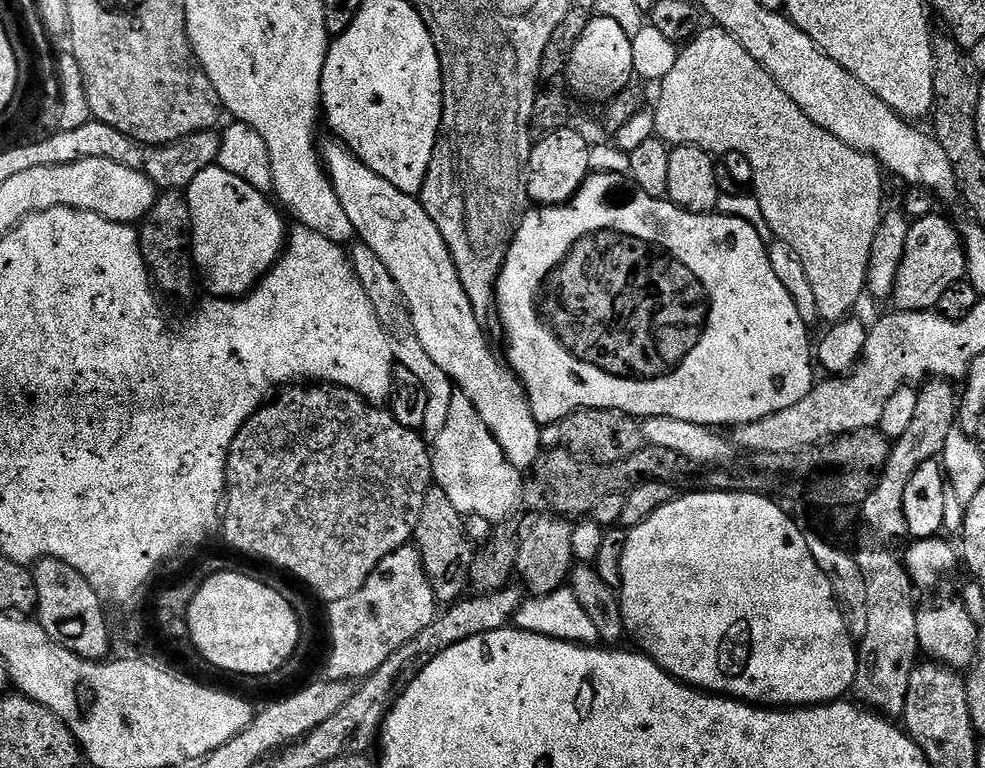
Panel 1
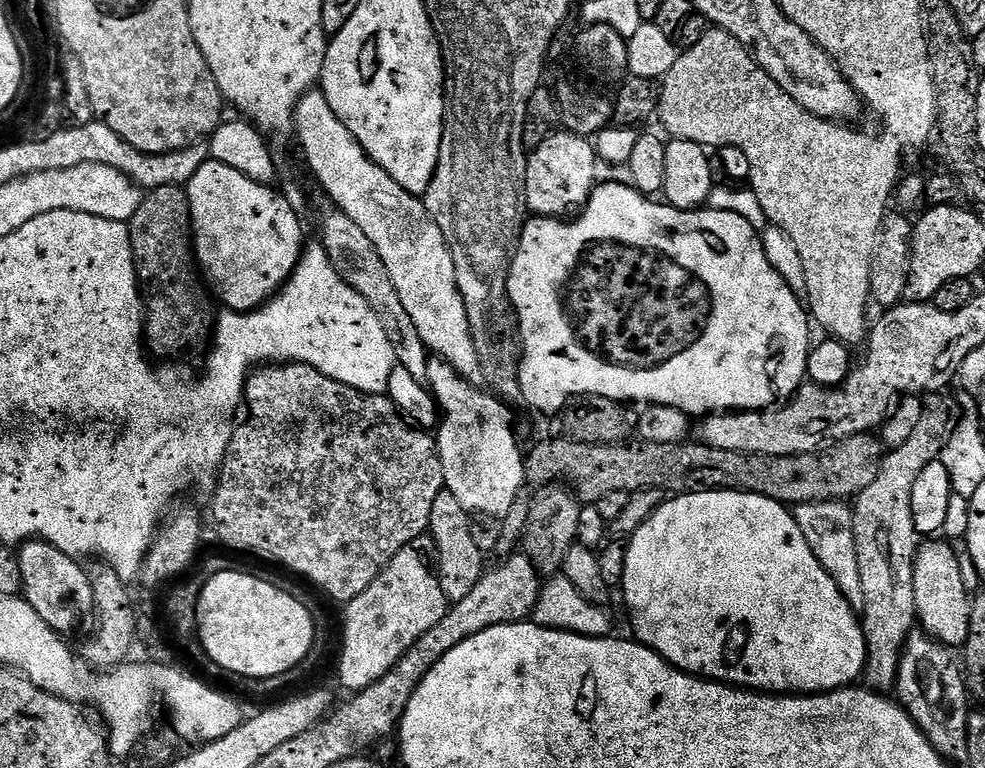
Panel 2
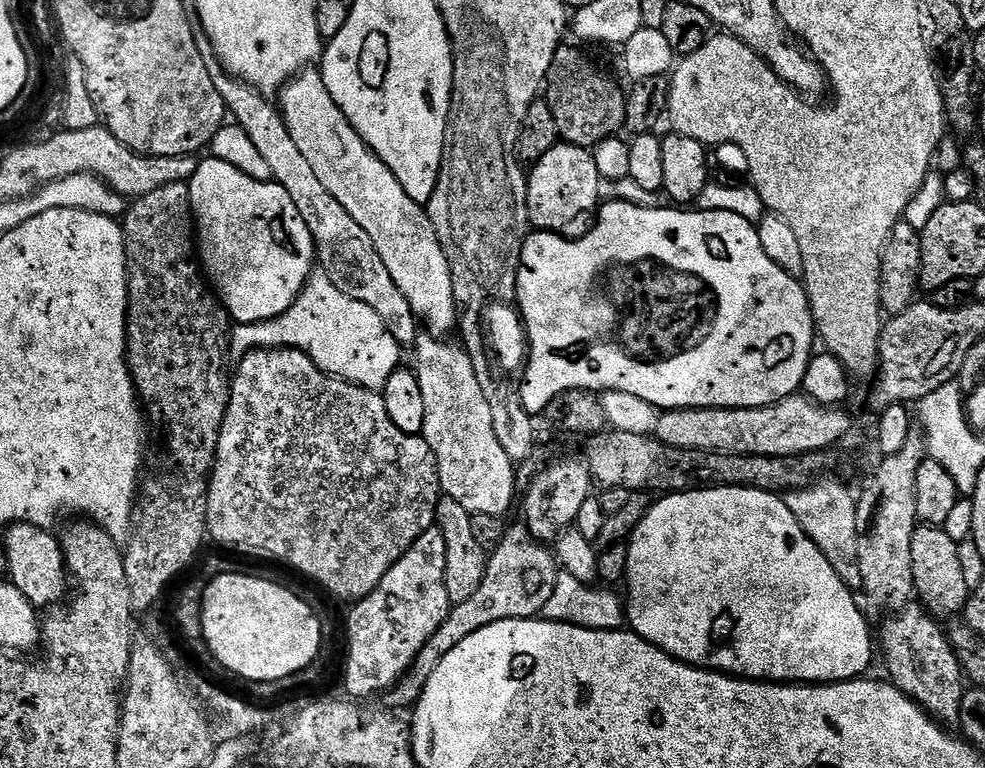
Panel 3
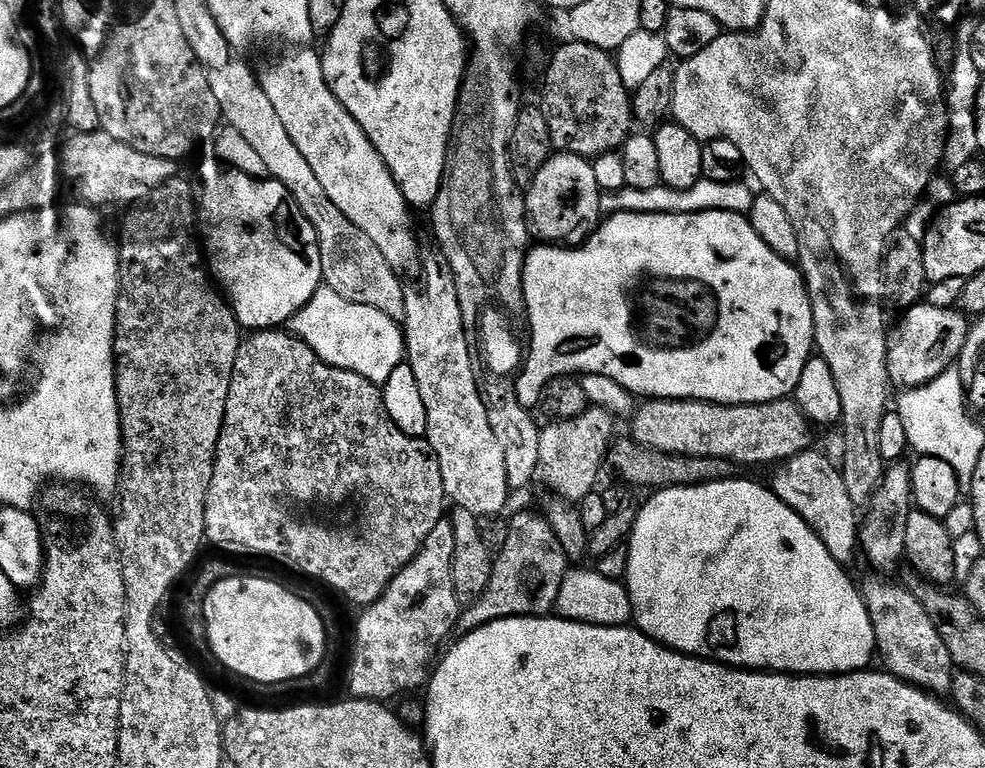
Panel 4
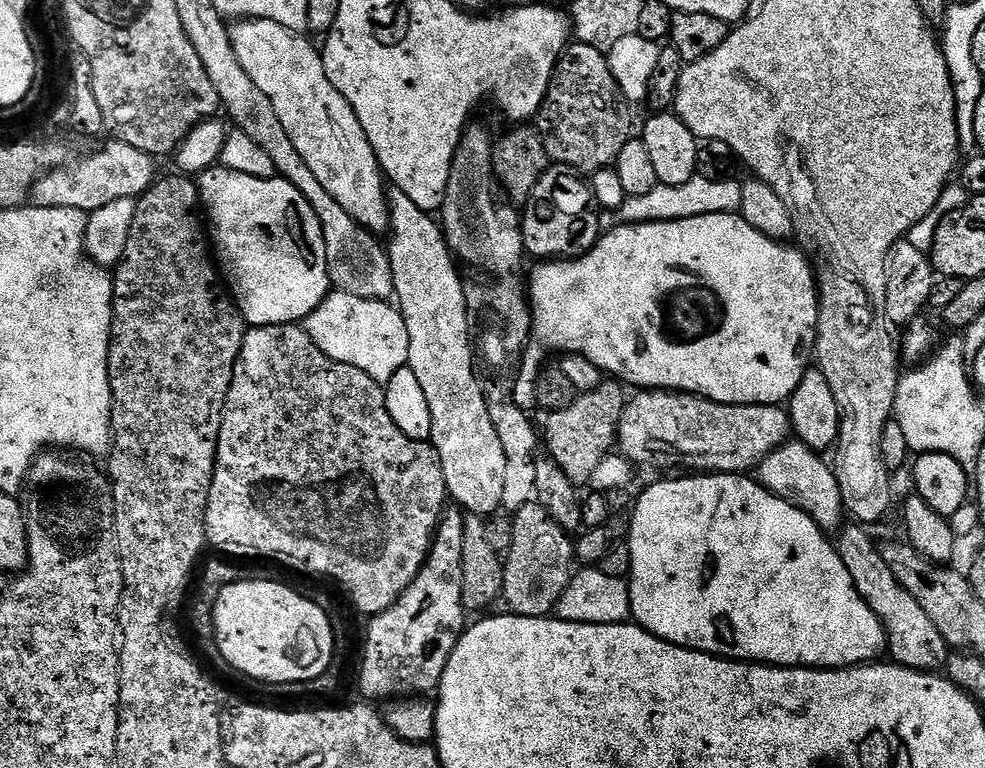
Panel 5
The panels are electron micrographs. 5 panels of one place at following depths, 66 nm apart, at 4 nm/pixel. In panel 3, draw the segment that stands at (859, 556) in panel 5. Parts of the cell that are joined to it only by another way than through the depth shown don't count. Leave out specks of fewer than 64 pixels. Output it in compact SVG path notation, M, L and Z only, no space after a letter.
M916 602L893 611L889 616L892 617L881 626L880 632L878 628L878 644L884 647L884 660L888 663L887 679L933 720L944 726L959 725L966 675L949 640L949 633L940 629L939 619Z

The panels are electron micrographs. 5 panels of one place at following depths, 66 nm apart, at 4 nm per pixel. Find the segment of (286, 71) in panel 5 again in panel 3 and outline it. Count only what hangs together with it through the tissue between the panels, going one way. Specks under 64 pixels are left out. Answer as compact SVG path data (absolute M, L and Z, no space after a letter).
M305 70L297 72L278 93L278 107L286 126L290 130L290 138L294 138L298 150L310 162L314 174L322 181L322 186L346 206L346 214L370 234L370 242L374 242L374 250L378 250L382 262L386 262L386 270L390 270L390 278L406 294L406 302L414 310L414 314L422 321L429 333L437 338L447 337L448 331L455 329L458 324L458 309L454 298L454 286L452 285L452 271L450 262L446 258L444 248L440 245L438 234L434 230L434 222L428 216L425 205L414 202L406 190L402 190L402 182L394 178L394 174L378 157L368 149L368 143L361 138L350 126L346 114L338 110L334 98L330 98L330 90L326 90L326 82L320 76L319 71Z

